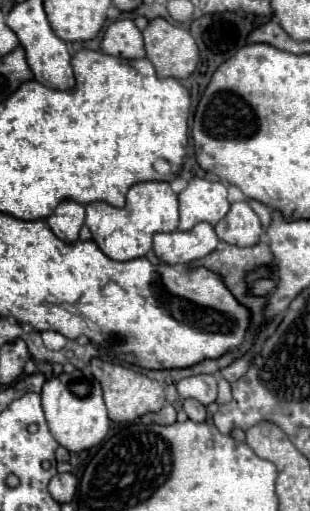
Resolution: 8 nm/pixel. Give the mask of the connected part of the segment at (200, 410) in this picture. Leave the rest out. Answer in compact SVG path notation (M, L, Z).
M188 398L188 400L184 400L184 412L188 414L188 418L190 420L194 420L194 422L204 422L206 420L206 408L198 402L198 400L192 400L192 398Z

